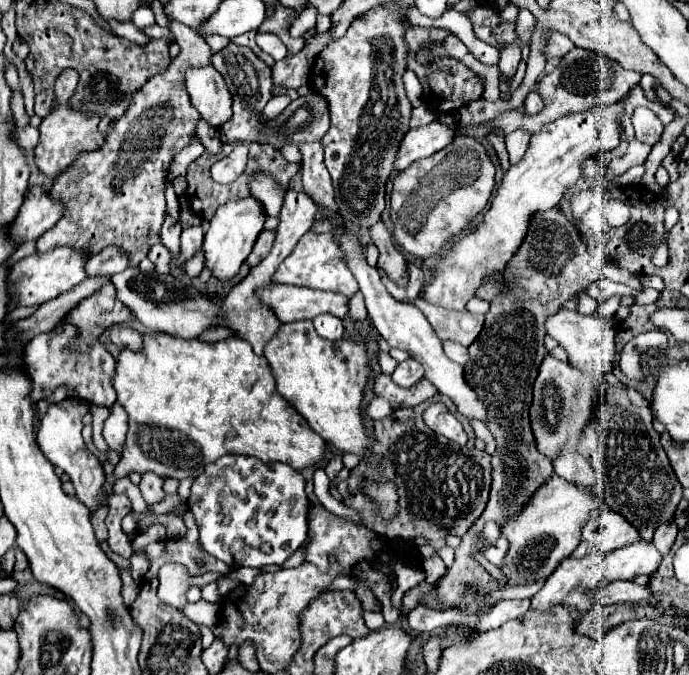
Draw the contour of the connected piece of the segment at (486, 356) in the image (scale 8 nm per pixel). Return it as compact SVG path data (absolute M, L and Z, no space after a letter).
M559 207L535 215L523 243L519 245L519 251L515 251L511 263L507 263L505 275L511 281L511 291L491 301L491 309L485 315L485 327L469 347L469 361L465 363L463 375L467 383L475 387L479 399L487 403L485 425L493 433L497 449L491 461L493 487L489 503L483 515L467 531L467 535L461 537L461 545L455 549L455 563L439 581L437 593L445 605L457 605L465 591L465 585L473 585L477 589L477 599L469 605L467 613L475 613L481 599L489 591L501 589L493 577L479 563L475 563L473 553L477 553L477 537L487 521L495 521L501 529L509 515L517 515L529 503L531 495L553 475L551 459L547 459L547 455L539 453L535 447L535 435L531 431L529 419L529 407L533 399L531 391L539 363L547 353L543 345L543 321L553 315L565 301L575 297L577 291L597 281L595 277L601 277L599 269L587 267L587 261L589 255L575 225L561 213Z

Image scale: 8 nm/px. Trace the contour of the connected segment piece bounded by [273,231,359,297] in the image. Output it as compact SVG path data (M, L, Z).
M311 231L305 233L299 239L295 251L279 265L273 281L285 283L285 285L301 285L301 287L311 287L311 289L323 289L323 291L337 291L337 293L343 293L345 297L351 297L359 289L355 277L351 275L351 271L343 263L341 251L335 245L333 235L331 233L315 235Z

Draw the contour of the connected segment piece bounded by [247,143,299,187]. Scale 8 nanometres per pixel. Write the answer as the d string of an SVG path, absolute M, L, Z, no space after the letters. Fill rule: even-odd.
M247 143L249 147L249 177L255 171L271 173L283 187L287 187L289 179L299 171L299 163L289 163L283 159L275 147L269 143Z

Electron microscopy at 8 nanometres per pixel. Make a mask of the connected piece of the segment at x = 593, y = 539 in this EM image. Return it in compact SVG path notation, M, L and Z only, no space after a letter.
M609 507L601 509L599 515L585 523L581 537L601 555L607 555L609 551L641 539L639 531L635 531L635 527L631 527L631 523L623 519L623 515L611 511Z

